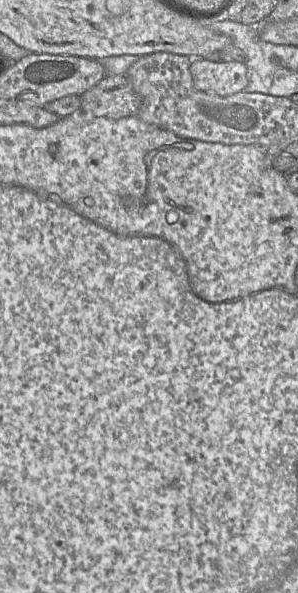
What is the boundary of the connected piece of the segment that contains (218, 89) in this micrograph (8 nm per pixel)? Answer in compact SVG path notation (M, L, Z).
M193 57L190 72L197 90L223 97L243 92L248 84L247 66L238 61L214 62Z

